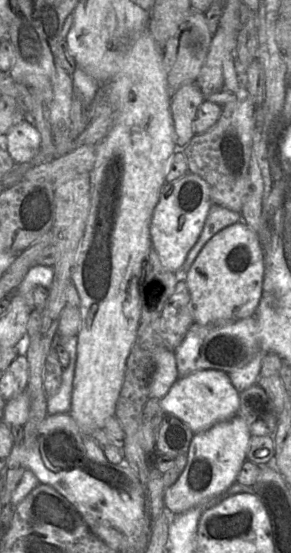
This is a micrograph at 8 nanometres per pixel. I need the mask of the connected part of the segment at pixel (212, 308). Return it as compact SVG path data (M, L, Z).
M236 222L217 232L203 246L203 248L201 249L198 256L190 266L187 273L185 275L180 276L179 279L184 279L186 281L190 294L191 313L193 315L194 321L202 325L209 325L209 324L226 324L255 316L262 296L264 275L265 275L265 253L262 244L260 242L259 236L248 225L246 225L245 222Z

